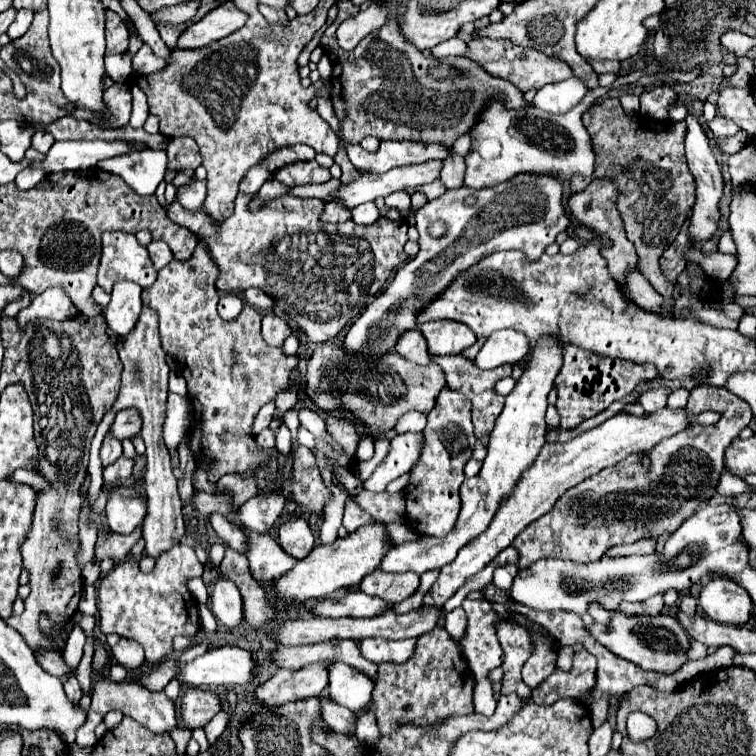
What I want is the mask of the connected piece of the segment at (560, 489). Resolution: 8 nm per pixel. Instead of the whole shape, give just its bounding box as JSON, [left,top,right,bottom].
[423,407,719,607]

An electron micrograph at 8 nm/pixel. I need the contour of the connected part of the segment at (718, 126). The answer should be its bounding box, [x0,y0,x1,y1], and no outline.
[709,117,741,137]

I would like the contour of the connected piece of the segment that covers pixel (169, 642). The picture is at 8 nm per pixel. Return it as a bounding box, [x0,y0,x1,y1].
[99,545,203,663]

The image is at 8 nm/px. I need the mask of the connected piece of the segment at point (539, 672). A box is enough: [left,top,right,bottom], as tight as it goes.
[523,631,557,689]

